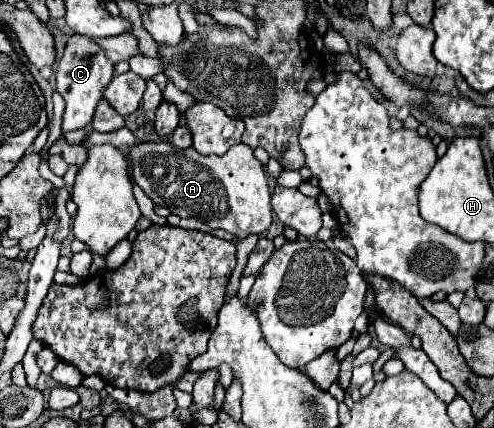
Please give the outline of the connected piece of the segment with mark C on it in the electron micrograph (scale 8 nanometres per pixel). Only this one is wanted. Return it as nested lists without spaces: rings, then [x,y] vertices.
[[[74,34],[68,38],[64,56],[56,62],[56,90],[62,94],[66,108],[62,116],[62,132],[72,132],[86,128],[92,122],[94,110],[98,106],[98,100],[102,98],[104,88],[112,80],[114,64],[104,56],[104,52],[90,40],[80,34]]]

